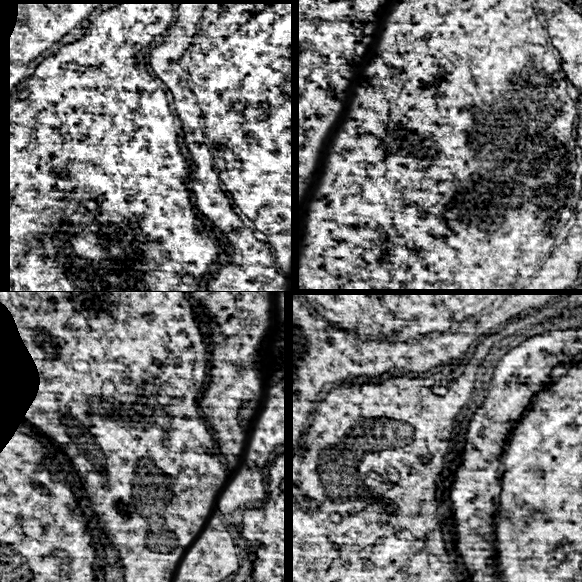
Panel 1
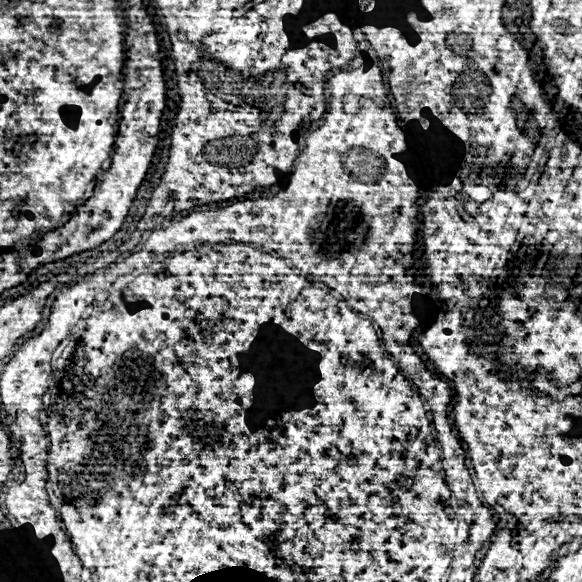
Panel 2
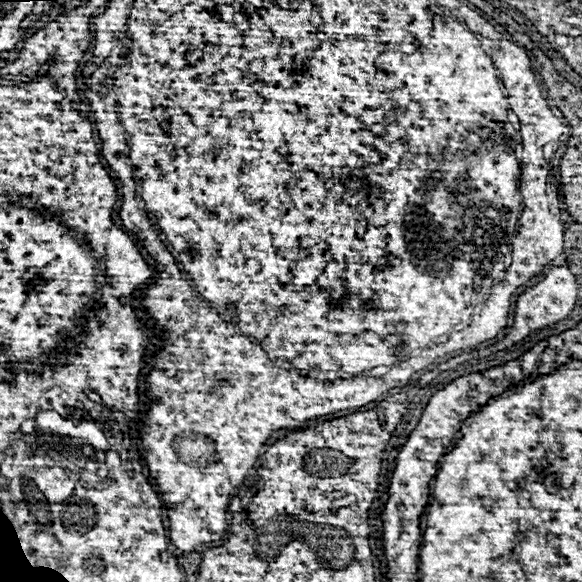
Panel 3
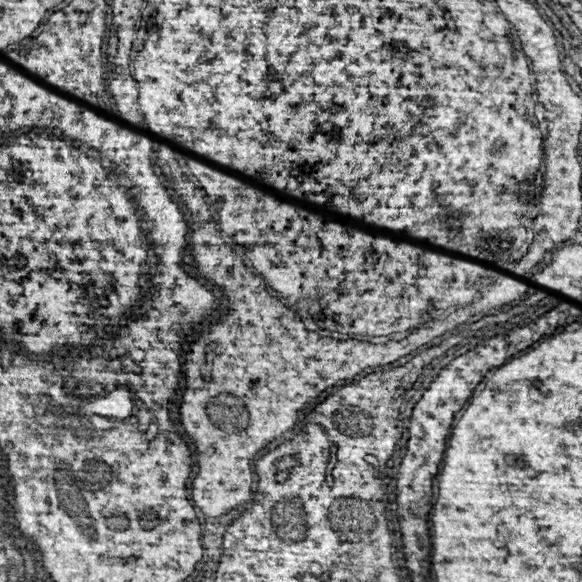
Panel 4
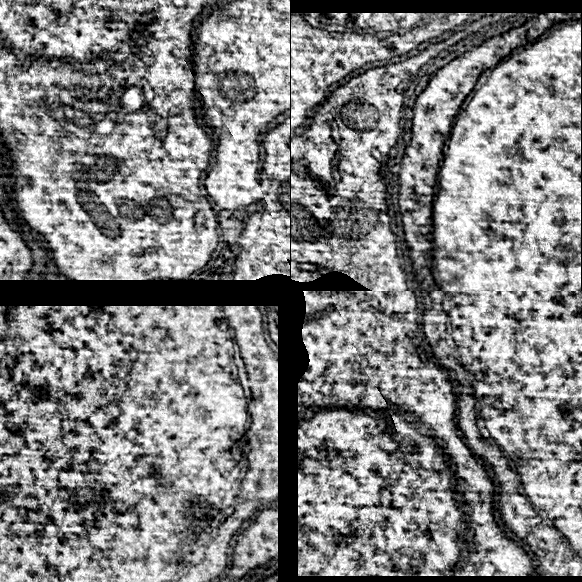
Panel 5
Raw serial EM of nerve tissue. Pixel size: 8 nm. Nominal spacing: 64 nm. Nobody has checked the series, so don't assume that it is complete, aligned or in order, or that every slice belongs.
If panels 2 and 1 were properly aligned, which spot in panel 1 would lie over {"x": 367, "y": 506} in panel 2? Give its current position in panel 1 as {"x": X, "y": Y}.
{"x": 281, "y": 84}

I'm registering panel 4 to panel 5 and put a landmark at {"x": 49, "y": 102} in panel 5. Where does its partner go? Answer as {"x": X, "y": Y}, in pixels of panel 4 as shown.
{"x": 35, "y": 409}

